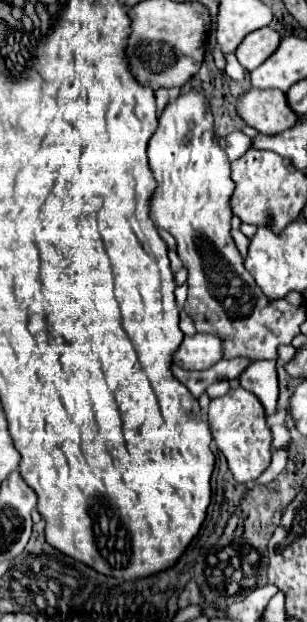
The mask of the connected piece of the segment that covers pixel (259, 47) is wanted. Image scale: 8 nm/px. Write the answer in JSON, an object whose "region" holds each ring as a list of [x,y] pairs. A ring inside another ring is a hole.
{"region":[[[270,26],[260,28],[242,40],[242,44],[236,50],[236,58],[250,72],[258,68],[272,52],[276,52],[276,48],[280,46],[280,40],[282,36]]]}

